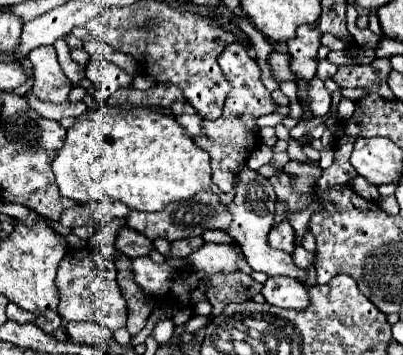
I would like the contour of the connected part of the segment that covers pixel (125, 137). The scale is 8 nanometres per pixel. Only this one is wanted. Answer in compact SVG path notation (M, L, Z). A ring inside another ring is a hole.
M98 108L84 112L76 118L76 124L68 128L64 146L52 162L52 170L64 198L88 204L108 196L142 212L158 212L170 202L190 200L190 196L196 196L200 190L210 190L212 186L208 154L182 132L172 116L152 112L150 108Z

